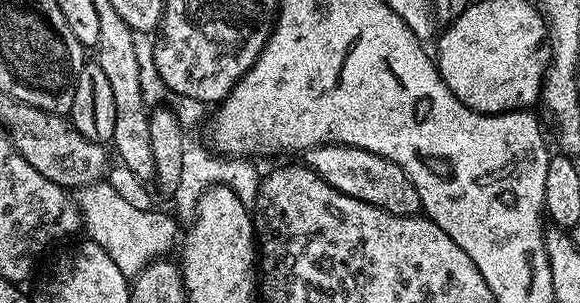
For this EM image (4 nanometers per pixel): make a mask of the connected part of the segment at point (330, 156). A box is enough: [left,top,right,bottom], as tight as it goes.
[305,146,420,214]

